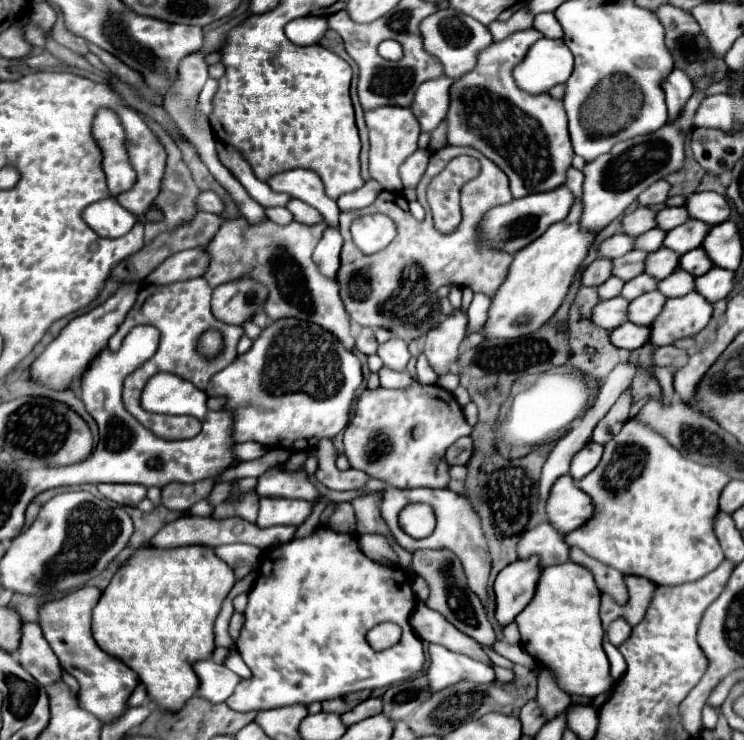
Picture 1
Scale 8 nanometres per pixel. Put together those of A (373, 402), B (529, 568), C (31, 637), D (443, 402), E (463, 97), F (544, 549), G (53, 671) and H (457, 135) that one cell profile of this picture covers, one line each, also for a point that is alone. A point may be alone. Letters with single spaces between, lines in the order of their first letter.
A D
B
C G
E H
F

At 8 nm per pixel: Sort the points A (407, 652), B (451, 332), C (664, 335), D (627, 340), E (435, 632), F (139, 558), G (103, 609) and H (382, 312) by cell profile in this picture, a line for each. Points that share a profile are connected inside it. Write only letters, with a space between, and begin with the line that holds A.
A
B
C
D
E
F G
H

